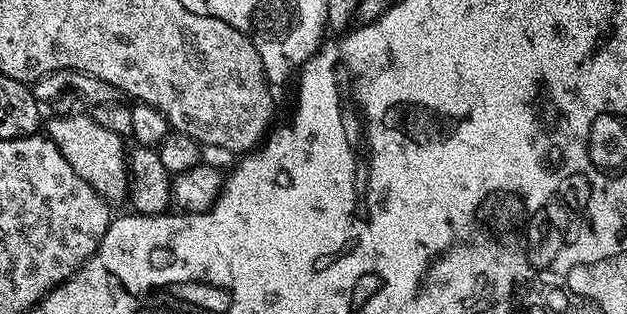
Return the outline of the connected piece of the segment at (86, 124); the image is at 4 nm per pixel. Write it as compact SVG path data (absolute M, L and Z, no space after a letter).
M86 112L62 114L48 122L44 126L45 133L56 144L60 156L68 160L72 172L76 172L76 176L80 176L80 180L84 180L84 184L92 187L107 203L115 204L121 198L123 201L128 194L128 154L125 149L122 151L123 135L104 128Z

